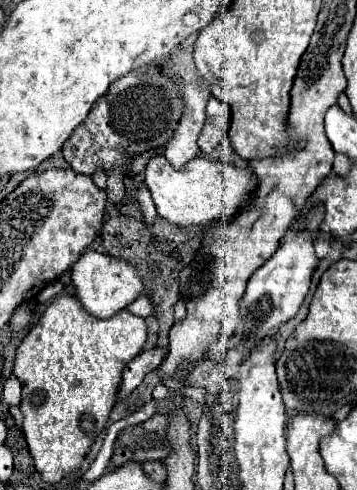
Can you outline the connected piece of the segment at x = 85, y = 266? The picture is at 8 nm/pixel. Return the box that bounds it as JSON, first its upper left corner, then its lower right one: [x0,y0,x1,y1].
[71,252,145,318]

